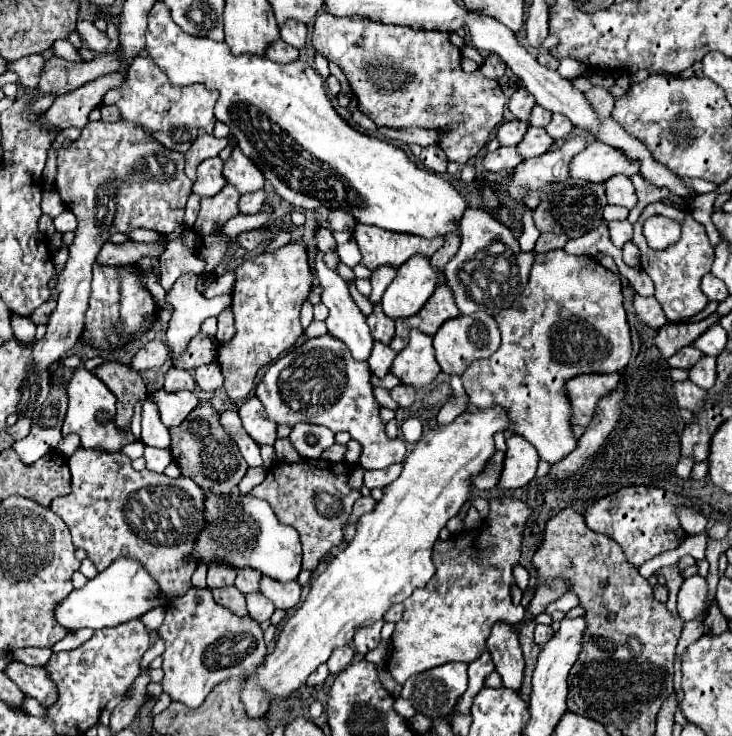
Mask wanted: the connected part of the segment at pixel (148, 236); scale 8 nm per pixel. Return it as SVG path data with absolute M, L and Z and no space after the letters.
M135 229L135 231L129 231L127 233L133 241L143 241L143 243L147 243L147 241L159 241L159 239L163 239L165 235L161 235L159 231L145 231L145 229Z

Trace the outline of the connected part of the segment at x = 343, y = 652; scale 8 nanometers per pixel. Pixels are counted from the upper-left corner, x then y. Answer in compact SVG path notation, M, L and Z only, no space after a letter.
M339 647L337 651L333 651L333 655L331 655L329 661L327 661L329 673L331 673L331 675L337 675L339 671L343 671L343 669L351 663L353 655L355 655L355 651L353 651L351 647Z

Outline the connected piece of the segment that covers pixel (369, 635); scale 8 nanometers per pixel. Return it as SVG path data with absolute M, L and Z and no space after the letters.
M377 621L377 623L373 623L373 625L369 625L369 627L363 627L361 631L357 631L357 635L353 637L353 645L355 645L355 649L357 649L361 655L365 655L367 651L371 651L371 649L375 649L375 647L379 645L383 623L385 623L385 621Z

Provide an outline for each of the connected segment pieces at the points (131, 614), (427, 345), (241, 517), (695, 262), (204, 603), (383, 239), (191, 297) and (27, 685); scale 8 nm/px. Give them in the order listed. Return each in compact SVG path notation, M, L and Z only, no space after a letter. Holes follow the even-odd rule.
M117 559L105 571L97 573L95 579L89 579L83 589L73 589L63 603L57 603L55 617L61 627L67 631L79 631L85 627L103 629L103 627L117 627L129 619L137 619L149 609L157 605L167 605L167 601L159 593L159 585L149 577L143 565L135 559Z
M413 329L409 333L407 347L397 353L397 357L391 365L391 373L397 375L407 385L425 387L439 375L439 371L441 371L441 367L435 361L433 339L417 329Z
M207 493L205 501L207 527L201 531L197 541L197 555L205 563L215 557L223 559L233 567L255 567L263 575L277 581L295 581L301 571L301 543L299 533L277 521L267 501L233 493L229 497Z
M657 201L657 203L651 203L643 209L643 213L639 215L637 223L633 225L633 239L631 239L639 251L641 251L641 267L643 271L653 279L655 283L655 297L657 301L661 303L665 315L669 321L675 321L675 323L683 323L687 321L689 317L701 313L705 307L707 307L707 297L705 293L699 289L699 283L701 283L701 277L705 273L711 271L711 263L713 263L713 249L709 245L709 239L707 239L707 233L705 233L705 227L693 219L691 211L685 211L685 209L677 209L677 207L671 207L671 205L665 205L663 201ZM651 215L665 215L669 219L675 219L681 223L683 231L681 231L681 239L677 243L673 243L671 247L663 249L663 251L653 251L647 247L645 243L645 237L641 233L641 227L643 227L643 221Z
M193 587L183 597L175 599L167 607L165 621L163 621L163 625L159 627L157 633L159 633L161 639L165 639L163 691L167 691L173 701L181 701L181 703L199 703L201 705L205 701L207 693L219 681L229 679L233 675L243 675L247 671L251 673L257 665L261 665L261 661L265 659L265 653L267 653L261 625L253 623L253 619L249 619L249 615L245 615L245 617L233 615L233 611L215 603L209 589L195 589Z
M361 223L355 225L353 235L355 235L355 241L363 255L361 265L365 265L369 269L375 269L385 263L399 267L415 253L423 253L425 257L431 257L443 245L443 239L397 235L393 231L381 231L379 227L369 227L369 225L361 225Z
M185 273L181 275L173 287L167 291L165 295L165 303L163 305L171 305L173 307L173 313L171 313L171 319L167 323L167 331L165 331L165 343L167 347L171 349L171 357L179 357L185 353L189 341L201 331L201 323L211 317L211 315L219 315L227 305L231 305L231 295L221 295L221 297L215 297L215 299L207 299L203 297L201 293L197 293L195 289L195 283L197 283L197 273Z
M13 661L3 671L25 695L35 697L43 707L49 707L51 703L55 703L57 689L43 667L29 667L19 661Z

